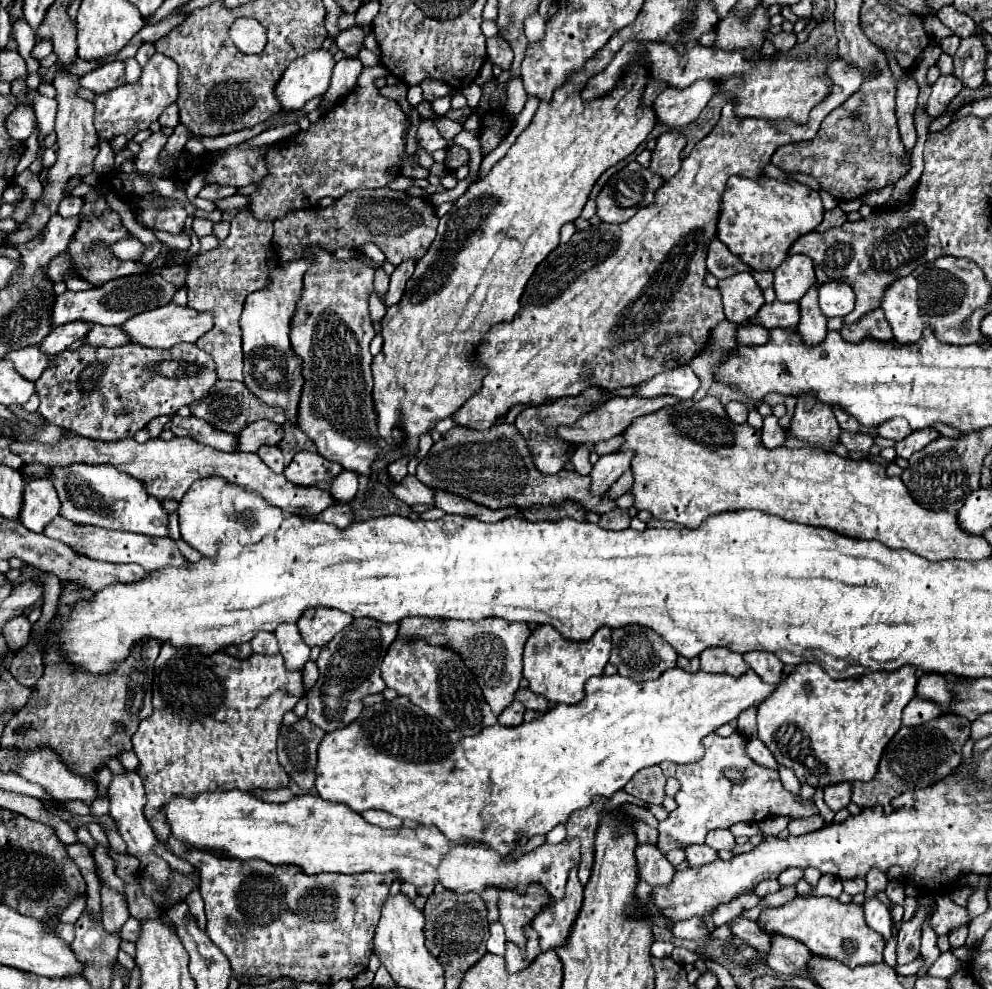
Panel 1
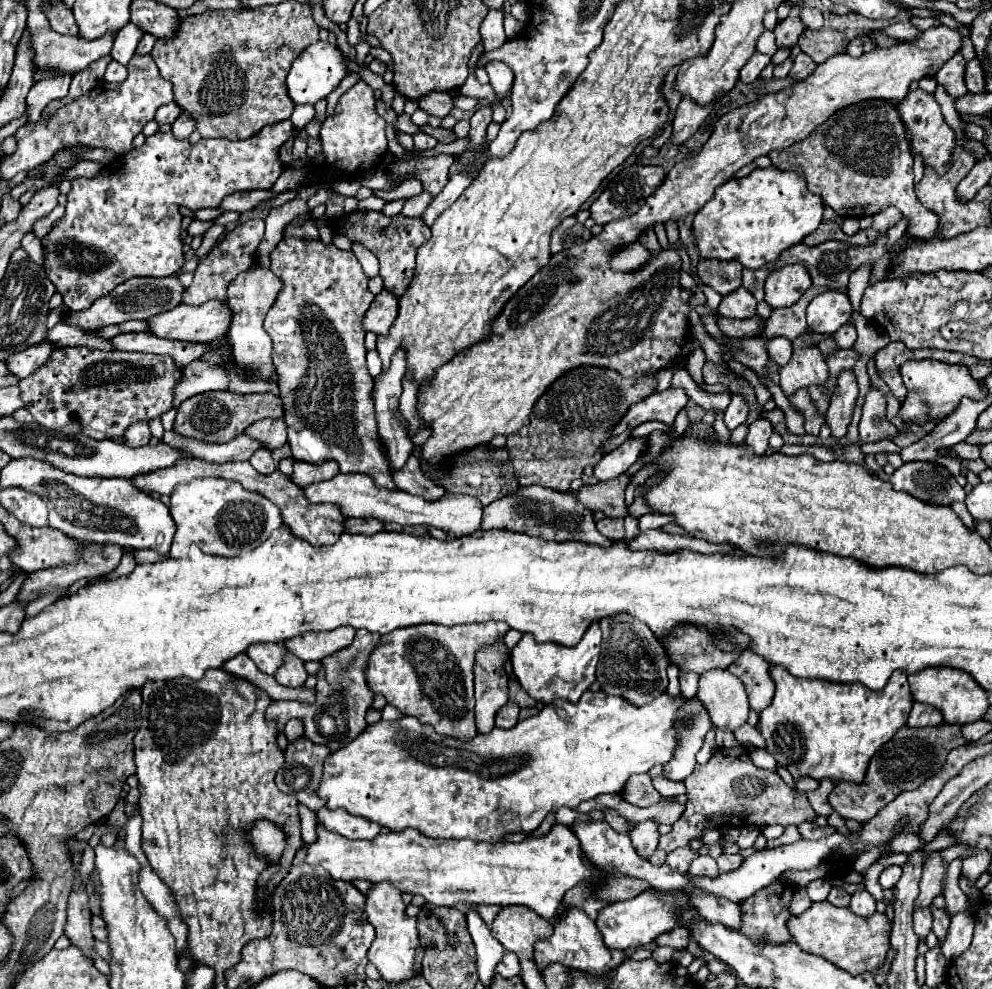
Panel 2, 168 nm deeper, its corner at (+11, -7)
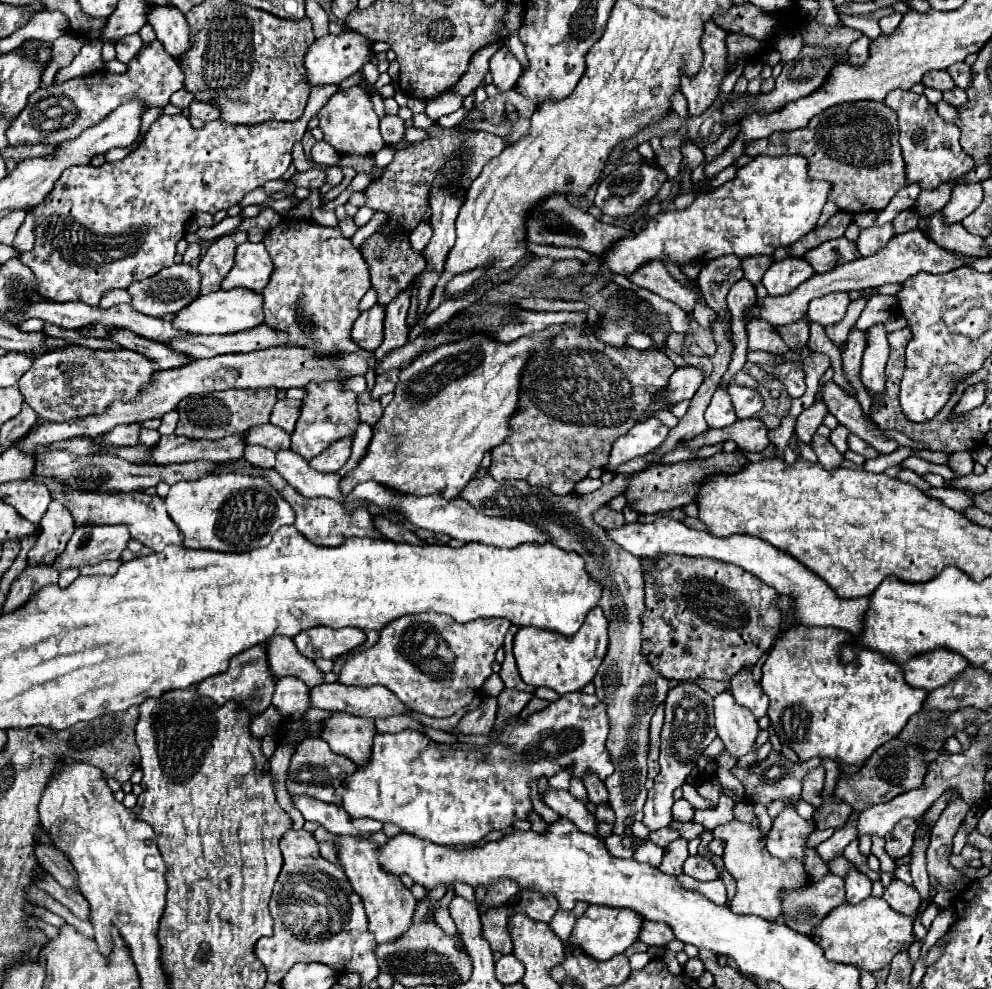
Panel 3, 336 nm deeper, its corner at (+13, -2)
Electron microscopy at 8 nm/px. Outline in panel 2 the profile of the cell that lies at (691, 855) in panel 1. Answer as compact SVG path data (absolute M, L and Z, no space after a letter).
M678 848L678 850L672 850L672 852L668 854L666 864L668 864L670 868L674 868L676 872L686 874L688 868L690 868L690 864L692 864L692 860L694 860L696 856L698 856L698 852L694 852L692 848Z

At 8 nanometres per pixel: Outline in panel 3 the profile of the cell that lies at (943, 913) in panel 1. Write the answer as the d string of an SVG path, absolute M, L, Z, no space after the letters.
M894 879L886 889L884 889L884 895L886 903L904 913L904 915L918 915L918 907L920 907L920 895L918 891L912 887L912 885L906 885L904 881L900 879Z

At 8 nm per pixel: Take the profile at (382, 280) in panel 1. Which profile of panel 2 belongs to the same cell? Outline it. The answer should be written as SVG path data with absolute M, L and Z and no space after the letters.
M352 244L352 252L356 254L358 262L362 264L364 274L366 274L368 278L374 278L374 276L378 274L378 258L376 258L370 250L362 248L362 244Z

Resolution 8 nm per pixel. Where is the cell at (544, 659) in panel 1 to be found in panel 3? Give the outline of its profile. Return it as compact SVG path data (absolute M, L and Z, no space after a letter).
M598 605L588 613L588 619L572 637L536 627L522 627L514 637L514 657L524 683L554 689L558 695L582 691L582 687L594 679L600 663L606 657L606 651L608 619Z

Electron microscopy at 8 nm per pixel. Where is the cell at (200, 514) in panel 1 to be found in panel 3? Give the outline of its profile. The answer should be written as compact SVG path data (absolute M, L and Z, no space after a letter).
M208 475L170 487L166 495L170 519L180 527L188 549L212 549L244 553L266 547L282 525L294 523L290 503L264 479L252 475Z

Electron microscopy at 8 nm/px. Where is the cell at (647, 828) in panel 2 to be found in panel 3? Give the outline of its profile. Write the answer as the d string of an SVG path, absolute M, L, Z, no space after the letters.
M680 683L668 691L664 701L664 727L662 727L662 745L660 745L660 775L654 779L654 787L648 791L648 799L644 805L642 823L650 831L658 831L672 823L672 791L684 785L684 779L696 765L696 759L702 751L714 741L714 697L708 695L694 683Z

